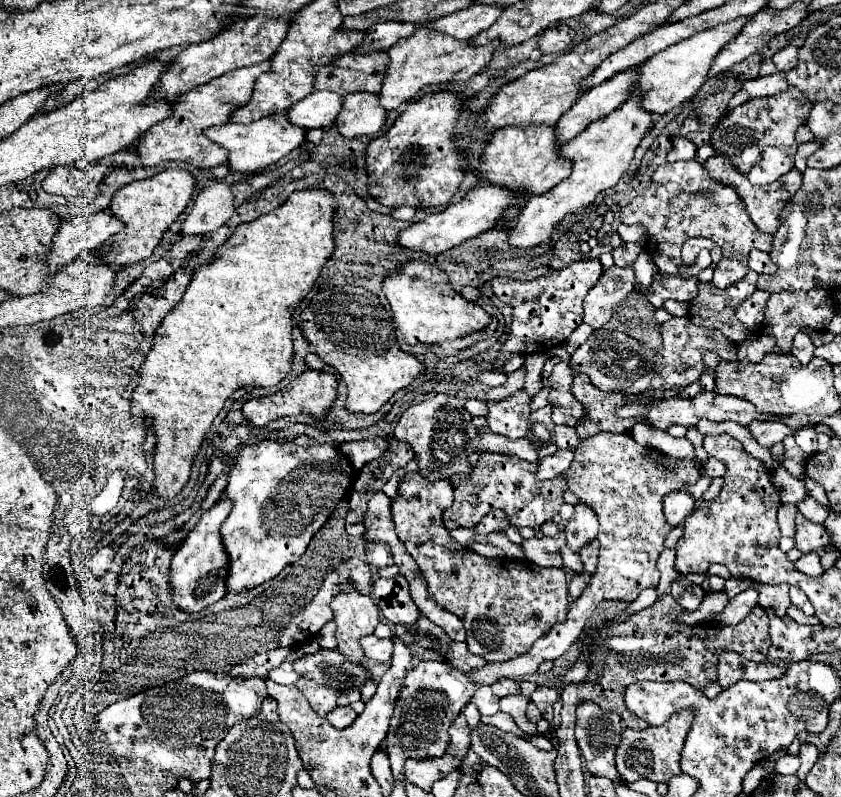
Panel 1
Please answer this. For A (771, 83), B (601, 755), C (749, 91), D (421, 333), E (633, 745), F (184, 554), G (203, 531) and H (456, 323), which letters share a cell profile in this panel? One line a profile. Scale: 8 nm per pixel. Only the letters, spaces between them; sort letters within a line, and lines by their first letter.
A C
B
D H
E
F G

